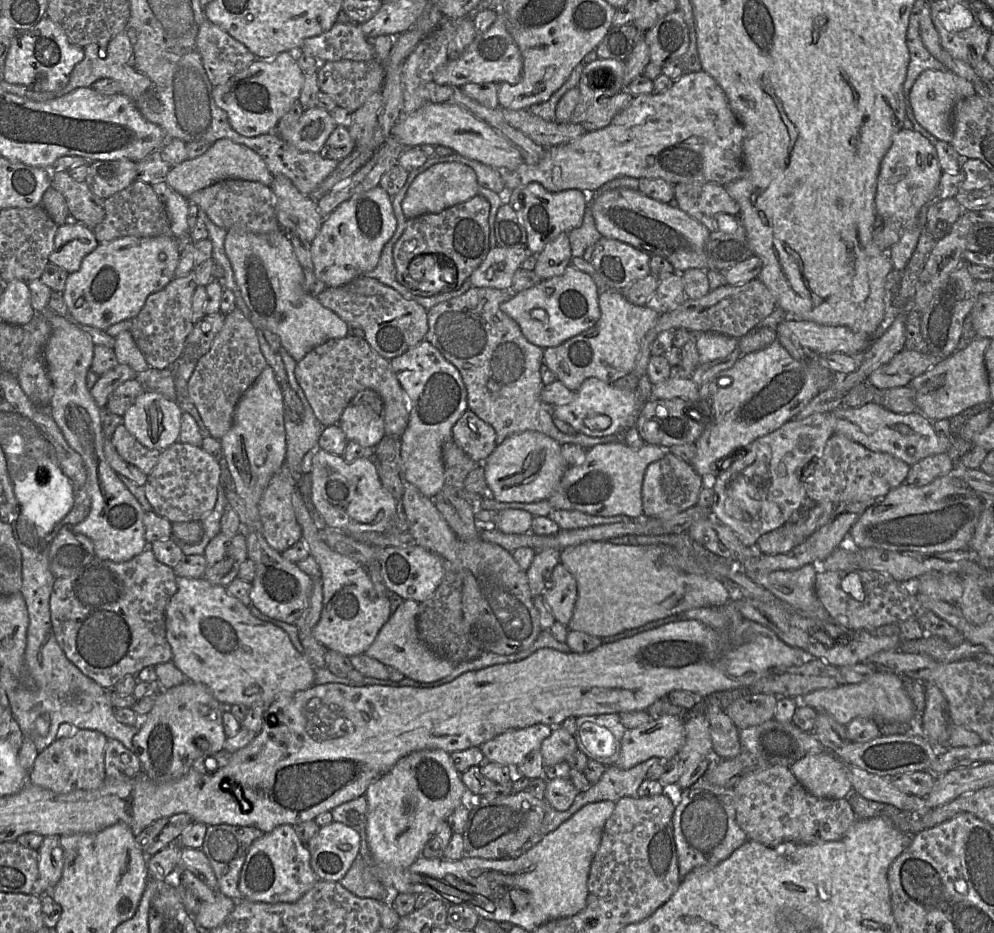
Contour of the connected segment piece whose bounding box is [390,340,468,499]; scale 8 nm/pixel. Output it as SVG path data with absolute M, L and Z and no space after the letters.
M426 340L390 363L412 403L408 426L400 438L403 477L432 499L444 487L442 447L452 439L453 426L468 409L467 390L459 370Z

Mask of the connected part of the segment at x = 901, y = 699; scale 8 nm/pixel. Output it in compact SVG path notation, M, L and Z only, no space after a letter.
M876 671L857 684L844 684L836 688L812 691L802 696L799 703L828 714L844 726L857 717L873 719L882 717L889 721L907 723L914 715L914 704L904 688L902 678L893 672L885 671Z

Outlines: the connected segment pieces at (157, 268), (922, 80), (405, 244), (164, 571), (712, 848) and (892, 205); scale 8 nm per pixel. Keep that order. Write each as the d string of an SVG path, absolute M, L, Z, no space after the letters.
M128 236L99 244L83 259L78 271L68 274L62 294L69 312L79 323L104 331L118 322L135 318L147 298L175 277L180 255L176 237Z
M927 69L920 74L910 92L910 104L917 122L938 140L952 140L951 118L955 104L977 95L973 84L951 71Z
M477 194L470 200L454 205L439 213L429 213L408 219L406 228L394 246L393 256L397 280L416 294L416 285L406 280L412 260L420 255L436 254L447 257L456 269L456 281L433 296L457 290L469 279L474 270L482 263L490 250L489 246L490 204Z
M145 549L141 554L125 562L113 562L99 558L92 559L86 566L68 577L56 579L50 596L51 623L57 643L72 662L85 676L94 680L106 690L114 689L117 682L126 675L136 676L146 666L156 666L160 663L171 662L173 653L166 638L165 612L171 597L177 591L177 576L173 568L159 562L151 549Z
M704 776L682 790L672 825L681 880L695 868L719 864L749 840L736 821L734 788L713 785Z
M902 128L892 139L892 144L880 163L875 194L875 210L879 218L896 220L902 224L902 229L914 223L921 208L933 196L942 176L942 170L935 147L927 138L915 130Z

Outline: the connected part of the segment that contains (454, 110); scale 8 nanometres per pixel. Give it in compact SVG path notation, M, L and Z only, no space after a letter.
M428 102L410 115L402 117L392 128L391 135L406 148L425 144L444 146L500 171L514 170L524 162L519 150L509 139L456 105Z

